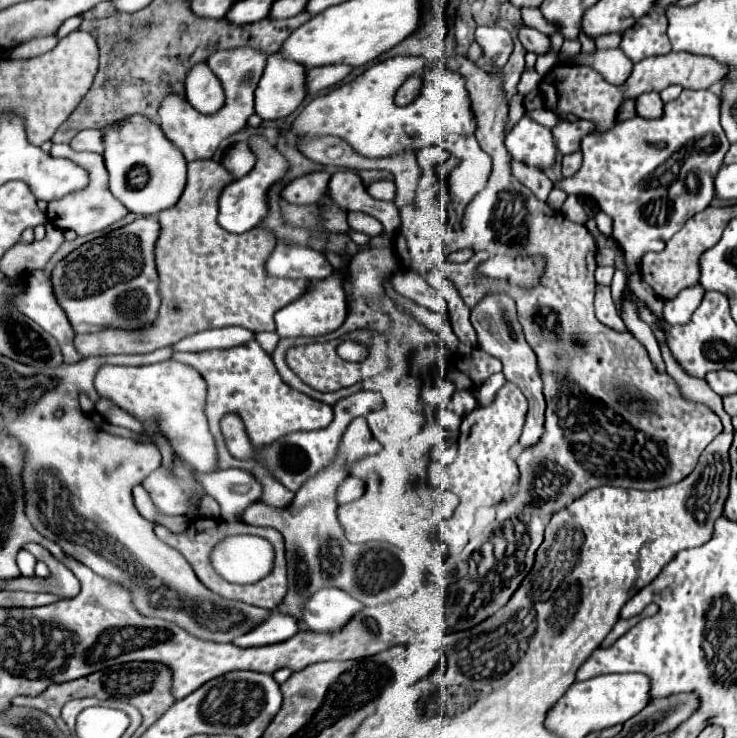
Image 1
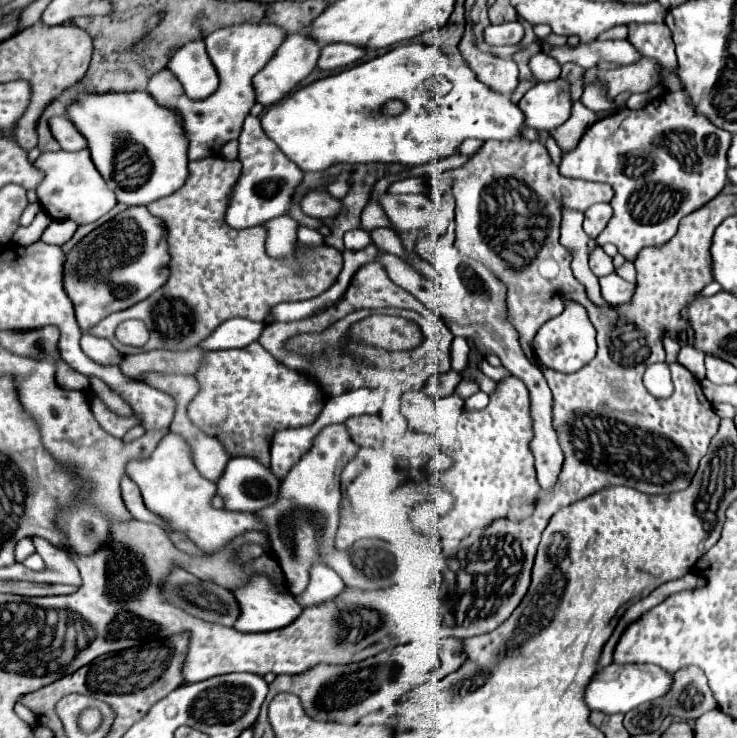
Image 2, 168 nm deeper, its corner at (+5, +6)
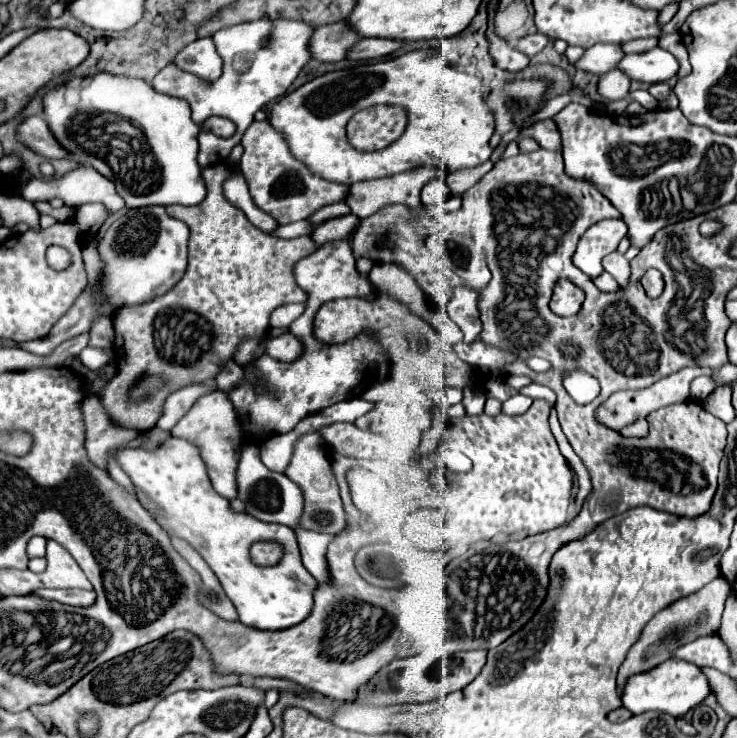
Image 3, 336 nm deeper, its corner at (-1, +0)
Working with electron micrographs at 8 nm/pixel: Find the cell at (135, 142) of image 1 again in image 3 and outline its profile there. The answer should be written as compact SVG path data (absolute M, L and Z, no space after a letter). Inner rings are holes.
M94 74L88 78L72 78L64 86L50 90L44 96L44 116L50 124L50 130L58 138L58 142L76 154L80 164L88 164L96 168L102 176L116 184L118 194L124 198L128 208L142 206L168 206L182 204L194 206L206 198L206 186L202 180L202 170L196 162L198 154L198 134L202 130L215 130L221 137L230 137L236 127L228 119L213 116L203 125L194 124L190 118L190 106L182 98L172 98L156 92L150 84L136 78L118 78L112 74ZM82 108L92 108L82 116ZM104 126L116 126L110 134Z

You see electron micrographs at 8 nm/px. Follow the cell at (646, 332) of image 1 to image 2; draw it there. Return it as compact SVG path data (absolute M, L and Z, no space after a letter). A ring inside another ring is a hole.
M608 274L600 278L600 290L602 290L602 298L608 304L624 304L632 298L634 294L634 284L626 284L626 280L622 280L620 276Z

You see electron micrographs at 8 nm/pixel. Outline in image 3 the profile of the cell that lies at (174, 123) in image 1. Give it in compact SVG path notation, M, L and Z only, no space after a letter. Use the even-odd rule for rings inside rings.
M254 20L244 22L238 26L222 28L212 38L218 40L218 54L224 62L224 72L214 84L204 84L196 76L182 72L176 64L168 64L164 70L160 70L152 86L160 94L184 98L192 108L192 120L196 124L202 124L206 118L218 114L236 124L236 134L230 138L220 138L212 132L200 132L200 152L198 152L198 164L202 168L224 162L230 154L230 150L240 144L240 138L244 130L252 124L254 114L266 106L268 102L284 96L288 86L296 80L302 66L310 60L308 54L308 38L312 34L312 26L306 22L296 20Z

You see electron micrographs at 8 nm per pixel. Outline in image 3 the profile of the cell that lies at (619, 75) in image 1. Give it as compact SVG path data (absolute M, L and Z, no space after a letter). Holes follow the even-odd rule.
M656 46L656 50L648 50L644 54L626 54L616 68L630 80L656 84L676 76L678 62L670 52Z

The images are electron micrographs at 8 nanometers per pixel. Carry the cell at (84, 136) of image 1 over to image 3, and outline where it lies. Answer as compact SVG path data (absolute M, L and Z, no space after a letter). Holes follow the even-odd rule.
M44 116L28 118L18 128L18 140L46 158L72 158L72 154L68 154L68 150L64 150L60 142L52 138L52 132L48 130L48 122Z

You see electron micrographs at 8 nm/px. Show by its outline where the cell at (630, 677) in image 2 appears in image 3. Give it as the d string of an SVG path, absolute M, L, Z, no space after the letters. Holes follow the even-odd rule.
M668 660L660 666L654 666L648 672L628 676L624 690L620 694L620 702L632 714L642 714L648 710L660 710L674 718L682 718L690 708L700 704L710 694L706 676L700 672L698 666L684 662L684 660Z

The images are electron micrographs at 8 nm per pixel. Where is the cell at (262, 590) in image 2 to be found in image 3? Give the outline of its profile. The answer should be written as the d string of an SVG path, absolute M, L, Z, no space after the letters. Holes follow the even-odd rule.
M172 436L154 452L122 448L116 452L116 460L132 482L156 504L156 522L172 536L192 544L208 562L222 582L226 596L236 606L242 624L256 630L282 630L308 618L312 612L312 592L318 584L300 562L294 530L288 530L288 526L282 524L256 520L246 512L232 512L230 502L212 488L206 464L192 442ZM256 540L268 540L282 546L284 554L276 566L260 568L250 562L248 548Z

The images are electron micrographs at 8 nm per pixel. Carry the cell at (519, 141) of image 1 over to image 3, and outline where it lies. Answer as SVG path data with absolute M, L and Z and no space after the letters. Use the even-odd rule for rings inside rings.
M418 50L408 52L402 56L396 56L392 60L382 62L370 62L360 64L354 68L330 72L324 76L318 76L292 94L280 98L272 106L272 126L286 138L288 148L294 158L304 162L308 170L314 170L316 176L324 176L330 182L340 184L354 184L360 180L372 180L382 176L392 176L404 170L410 170L414 166L442 166L444 170L460 170L460 168L472 168L488 160L488 140L494 134L494 120L492 110L484 106L484 96L488 96L488 88L482 84L482 80L468 76L464 72L458 72L438 50ZM374 104L398 104L408 110L408 126L404 134L386 146L384 150L374 152L362 152L356 150L348 138L346 138L346 124L348 120L362 108L370 108Z

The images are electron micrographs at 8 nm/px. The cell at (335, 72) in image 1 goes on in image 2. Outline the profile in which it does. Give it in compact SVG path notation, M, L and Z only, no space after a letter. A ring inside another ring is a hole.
M326 44L322 48L318 68L320 70L334 70L342 66L350 66L366 54L366 48L358 48L354 44Z

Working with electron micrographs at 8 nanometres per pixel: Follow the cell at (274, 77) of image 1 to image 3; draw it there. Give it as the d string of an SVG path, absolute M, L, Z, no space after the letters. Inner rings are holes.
M336 22L316 28L308 42L308 50L318 62L340 62L344 60L348 48L352 48L358 40L358 34L350 30L346 22Z

